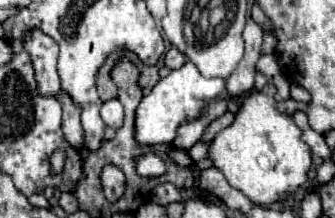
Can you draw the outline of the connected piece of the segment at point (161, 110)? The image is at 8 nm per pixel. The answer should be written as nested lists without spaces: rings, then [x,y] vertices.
[[[186,61],[180,69],[170,71],[168,77],[160,79],[150,93],[146,93],[136,109],[136,141],[138,145],[160,145],[160,143],[172,143],[176,129],[182,121],[198,117],[200,111],[218,97],[218,93],[224,89],[224,79],[206,79],[200,75],[196,65],[192,61]]]

